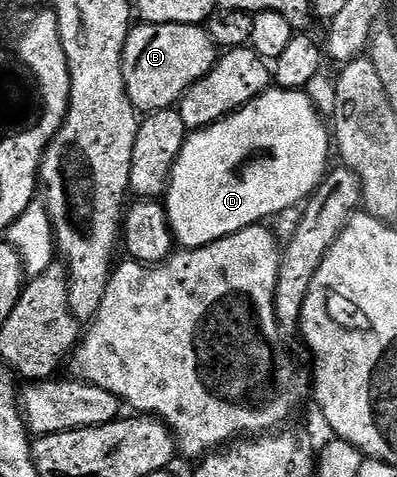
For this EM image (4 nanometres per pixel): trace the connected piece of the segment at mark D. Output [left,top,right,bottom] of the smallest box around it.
[165,88,333,250]

